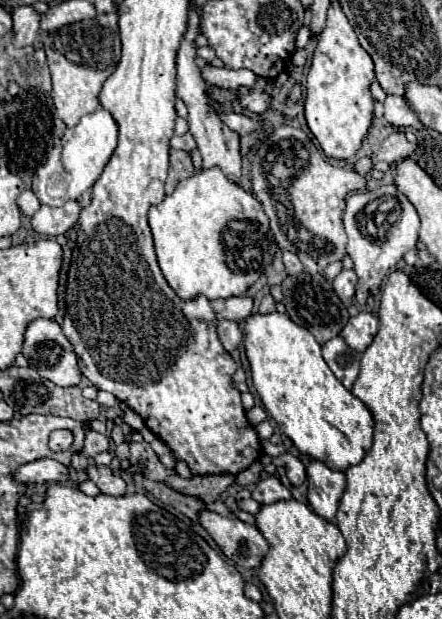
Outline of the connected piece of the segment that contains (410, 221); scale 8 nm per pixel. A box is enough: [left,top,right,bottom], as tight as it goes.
[343,186,419,304]

